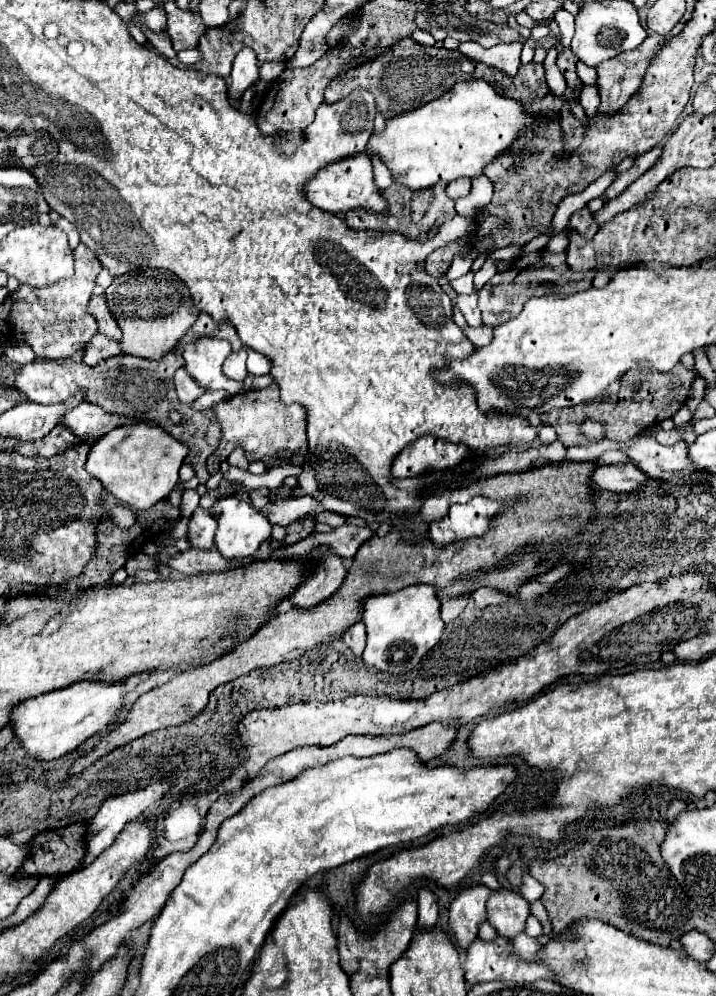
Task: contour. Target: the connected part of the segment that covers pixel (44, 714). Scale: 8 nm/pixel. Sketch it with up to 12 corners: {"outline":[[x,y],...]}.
{"outline":[[73,683],[19,703],[19,743],[75,751],[123,707],[123,683]]}

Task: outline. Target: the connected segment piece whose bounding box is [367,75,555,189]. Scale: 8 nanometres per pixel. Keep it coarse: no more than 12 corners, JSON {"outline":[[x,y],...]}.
{"outline":[[449,75],[439,99],[371,135],[393,181],[479,177],[527,129],[483,79]]}

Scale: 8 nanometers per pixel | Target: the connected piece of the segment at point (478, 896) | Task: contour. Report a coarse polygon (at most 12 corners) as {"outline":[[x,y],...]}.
{"outline":[[485,885],[461,891],[449,927],[461,949],[487,919]]}

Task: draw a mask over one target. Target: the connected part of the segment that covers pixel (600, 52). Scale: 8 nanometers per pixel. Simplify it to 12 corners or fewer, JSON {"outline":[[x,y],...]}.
{"outline":[[587,1],[573,53],[589,67],[645,41],[629,1]]}

